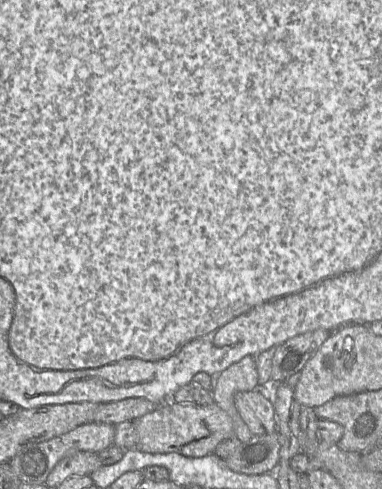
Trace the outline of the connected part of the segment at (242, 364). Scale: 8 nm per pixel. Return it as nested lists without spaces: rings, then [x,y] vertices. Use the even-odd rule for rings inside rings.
[[[245,356],[221,372],[216,384],[213,381],[215,404],[231,417],[234,434],[242,443],[249,441],[253,434],[237,411],[235,396],[239,392],[253,391],[258,387],[255,356]]]

